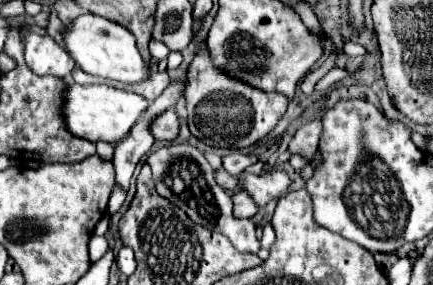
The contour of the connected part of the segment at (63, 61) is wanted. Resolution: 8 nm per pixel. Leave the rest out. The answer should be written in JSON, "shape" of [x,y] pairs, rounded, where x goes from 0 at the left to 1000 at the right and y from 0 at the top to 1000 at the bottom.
{"shape":[[[39,91],[39,112],[53,126],[58,218],[72,232],[76,253],[122,260],[141,274],[164,260],[173,218],[155,189],[155,175],[141,168],[122,133],[99,133],[72,112],[62,91]]]}

